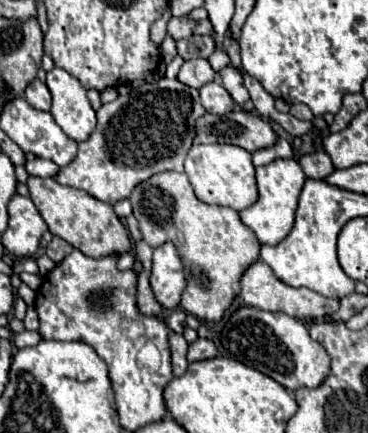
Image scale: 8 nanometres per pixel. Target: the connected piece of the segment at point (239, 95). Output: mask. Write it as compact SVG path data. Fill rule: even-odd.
M225 68L225 70L221 72L221 84L223 84L223 88L231 94L231 98L233 98L239 106L243 106L243 104L249 100L249 90L245 88L243 78L241 78L241 74L239 74L235 68Z

